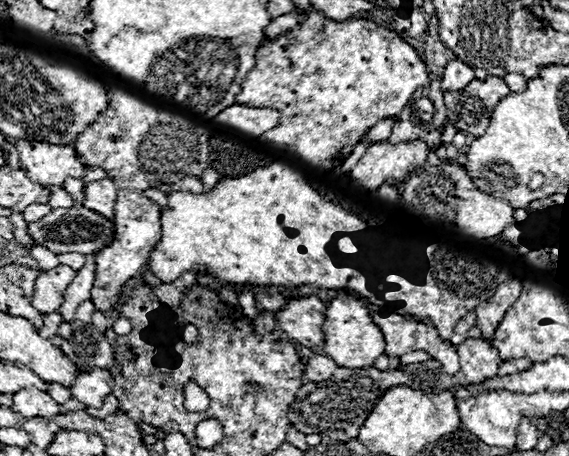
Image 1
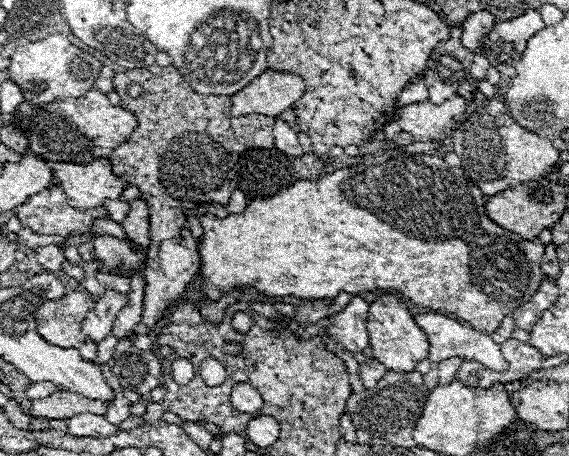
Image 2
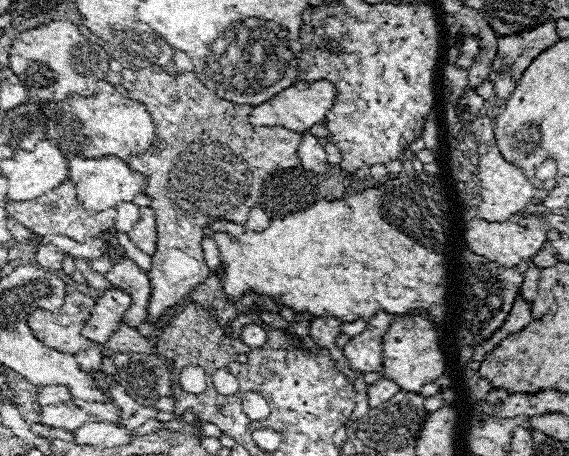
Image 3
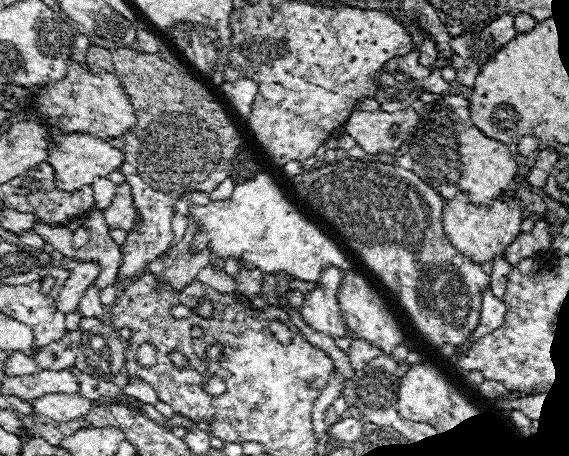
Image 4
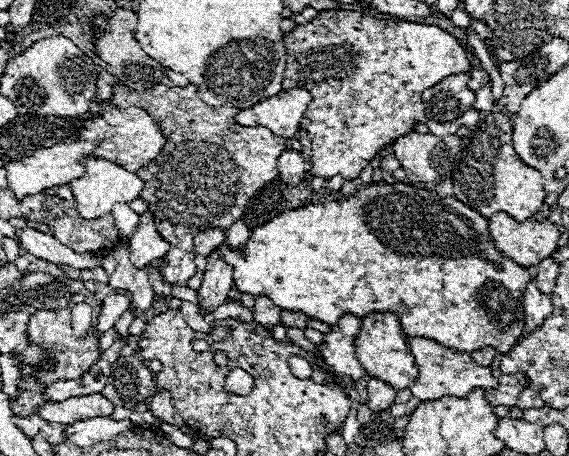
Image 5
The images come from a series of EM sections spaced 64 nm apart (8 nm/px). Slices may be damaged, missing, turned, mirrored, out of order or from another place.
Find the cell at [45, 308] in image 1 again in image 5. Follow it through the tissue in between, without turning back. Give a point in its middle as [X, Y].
[113, 307]

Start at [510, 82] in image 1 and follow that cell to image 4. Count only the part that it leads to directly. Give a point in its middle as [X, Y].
[524, 23]

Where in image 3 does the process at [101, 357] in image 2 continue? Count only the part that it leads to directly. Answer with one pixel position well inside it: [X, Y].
[127, 340]

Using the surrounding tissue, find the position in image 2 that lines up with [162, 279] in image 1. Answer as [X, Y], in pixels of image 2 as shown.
[207, 304]

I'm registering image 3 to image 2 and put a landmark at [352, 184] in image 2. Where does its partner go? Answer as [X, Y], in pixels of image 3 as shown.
[381, 203]

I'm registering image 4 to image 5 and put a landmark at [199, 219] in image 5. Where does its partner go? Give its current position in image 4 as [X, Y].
[181, 188]

